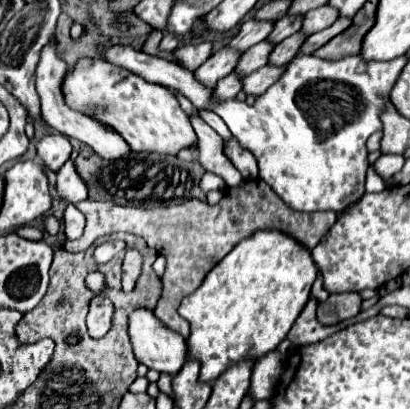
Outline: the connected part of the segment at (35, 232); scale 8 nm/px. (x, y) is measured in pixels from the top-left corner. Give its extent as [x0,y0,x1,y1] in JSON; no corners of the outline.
[16,225,44,239]

